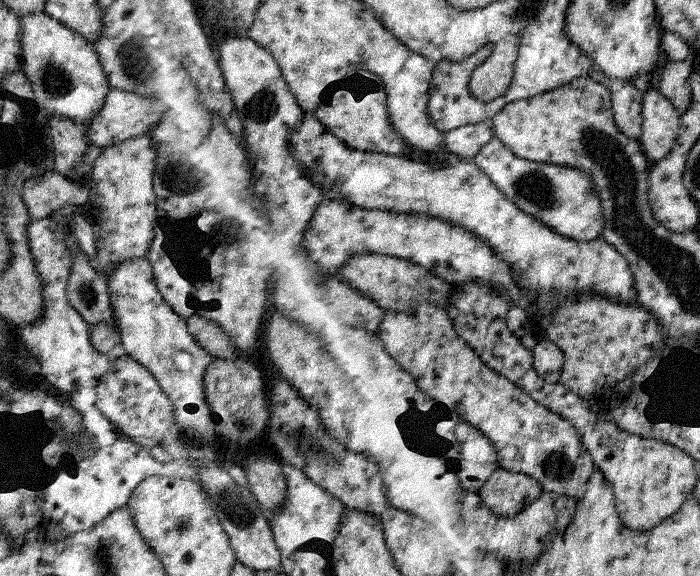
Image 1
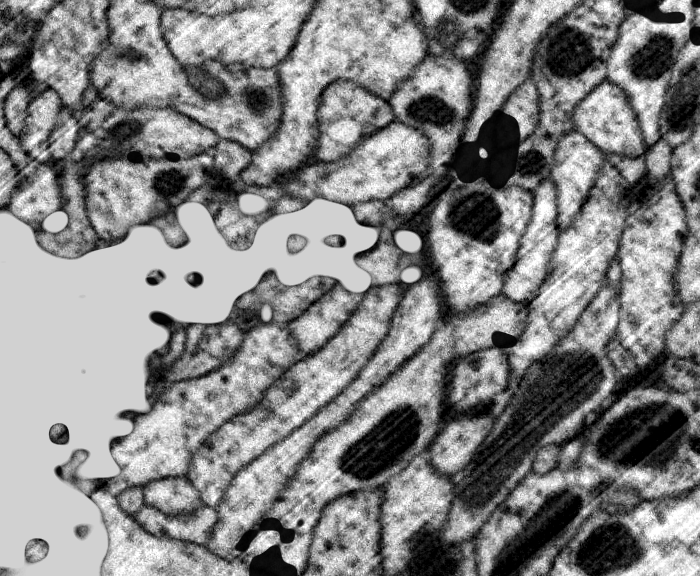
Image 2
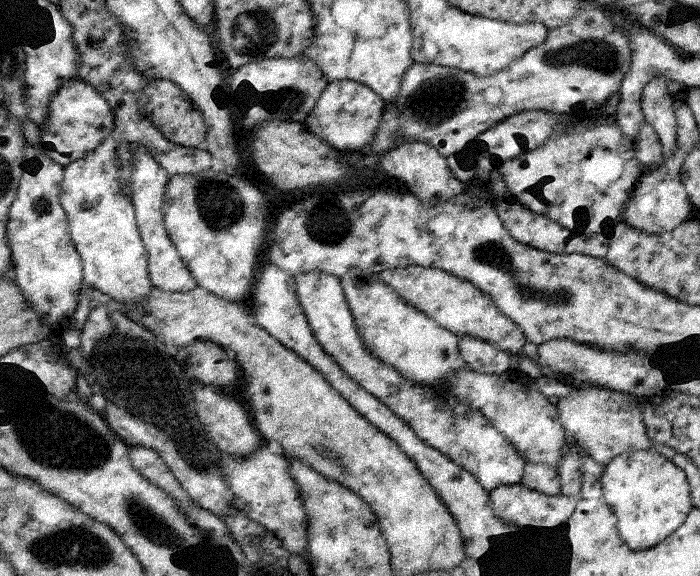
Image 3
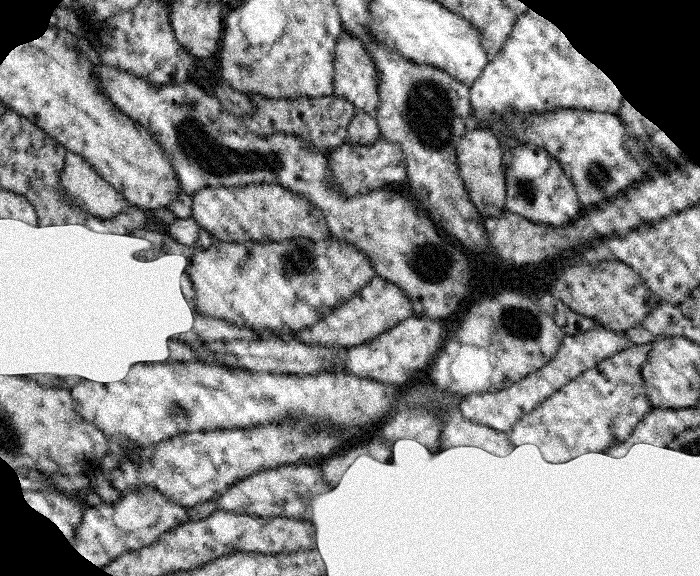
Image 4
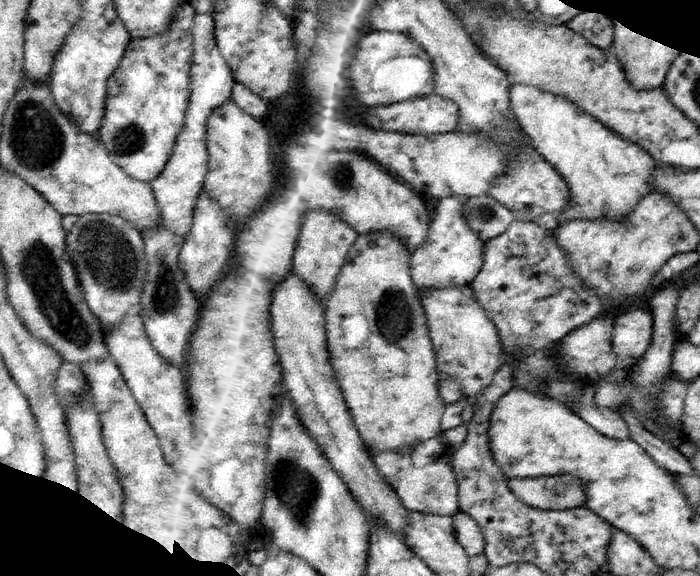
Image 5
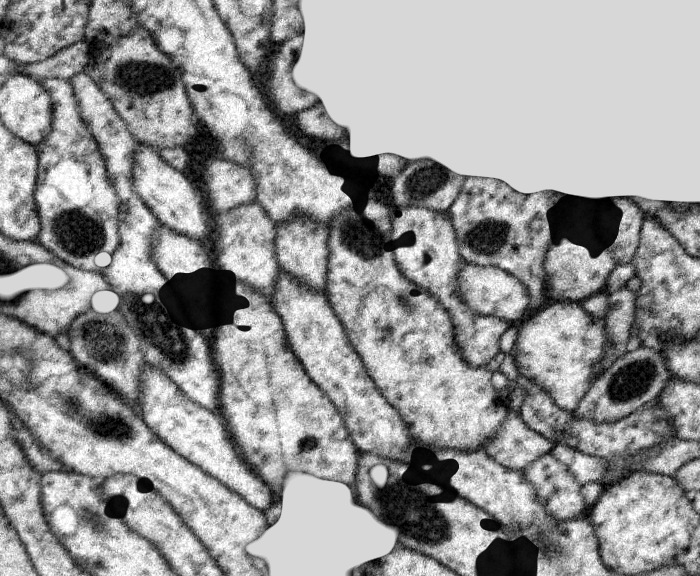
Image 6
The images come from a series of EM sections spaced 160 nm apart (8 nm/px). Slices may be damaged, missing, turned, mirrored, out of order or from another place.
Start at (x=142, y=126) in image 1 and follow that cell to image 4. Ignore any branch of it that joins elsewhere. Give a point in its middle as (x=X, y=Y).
(x=673, y=377)

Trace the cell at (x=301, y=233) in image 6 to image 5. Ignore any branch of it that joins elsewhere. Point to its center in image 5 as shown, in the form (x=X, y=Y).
(x=323, y=244)

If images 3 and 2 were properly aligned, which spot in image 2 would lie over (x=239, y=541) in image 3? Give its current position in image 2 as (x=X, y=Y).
(x=460, y=541)

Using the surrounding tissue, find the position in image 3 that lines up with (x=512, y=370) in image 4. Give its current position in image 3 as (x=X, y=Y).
(x=178, y=229)

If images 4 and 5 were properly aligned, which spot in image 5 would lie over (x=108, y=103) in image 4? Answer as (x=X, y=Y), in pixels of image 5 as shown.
(x=605, y=449)

